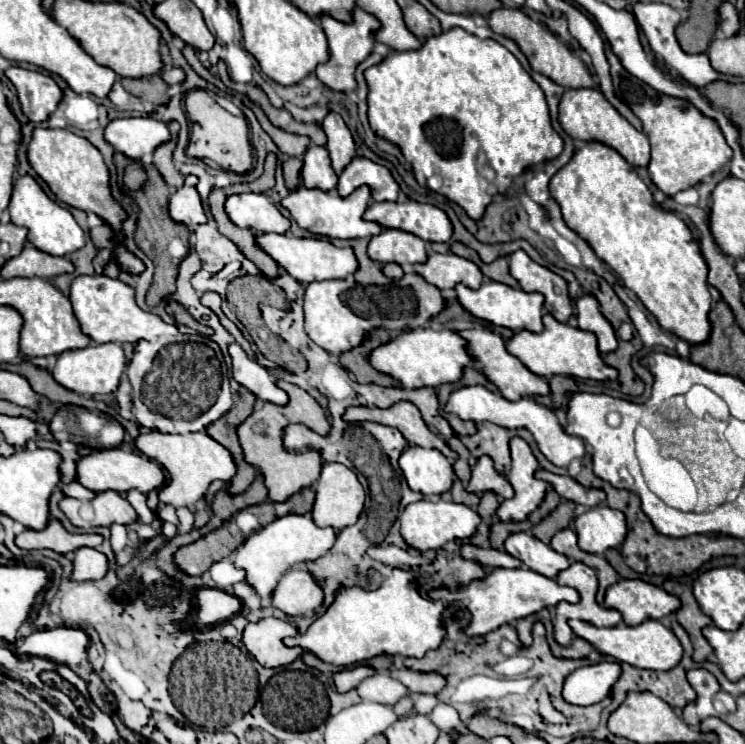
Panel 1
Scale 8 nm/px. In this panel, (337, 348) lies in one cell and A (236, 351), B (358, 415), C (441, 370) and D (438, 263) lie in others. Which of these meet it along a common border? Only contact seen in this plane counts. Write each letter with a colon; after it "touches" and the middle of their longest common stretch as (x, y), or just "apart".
A: apart
B: apart
C: touches (413, 329)
D: touches (427, 281)

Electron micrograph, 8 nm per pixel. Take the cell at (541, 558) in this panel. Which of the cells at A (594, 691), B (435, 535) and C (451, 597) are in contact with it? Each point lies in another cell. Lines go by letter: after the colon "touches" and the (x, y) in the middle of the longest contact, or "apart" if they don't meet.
A: apart
B: apart
C: touches (542, 574)

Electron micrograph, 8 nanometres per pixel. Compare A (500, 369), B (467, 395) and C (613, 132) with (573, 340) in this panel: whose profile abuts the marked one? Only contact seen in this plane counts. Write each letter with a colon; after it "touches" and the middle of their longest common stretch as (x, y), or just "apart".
A: touches (523, 362)
B: apart
C: apart

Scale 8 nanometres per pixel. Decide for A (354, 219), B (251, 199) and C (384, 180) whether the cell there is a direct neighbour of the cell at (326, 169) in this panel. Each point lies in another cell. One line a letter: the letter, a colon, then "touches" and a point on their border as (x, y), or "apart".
A: touches (317, 188)
B: apart
C: touches (337, 182)

